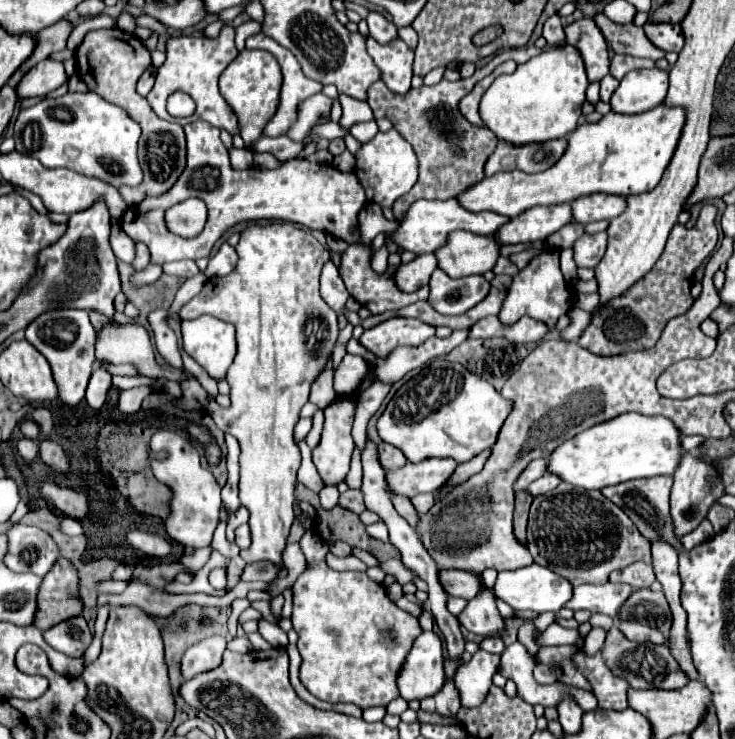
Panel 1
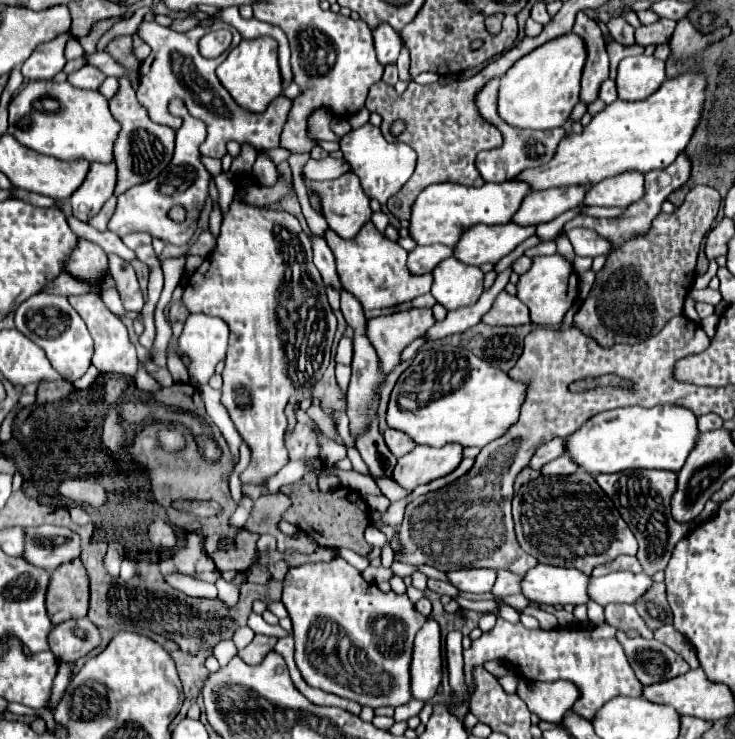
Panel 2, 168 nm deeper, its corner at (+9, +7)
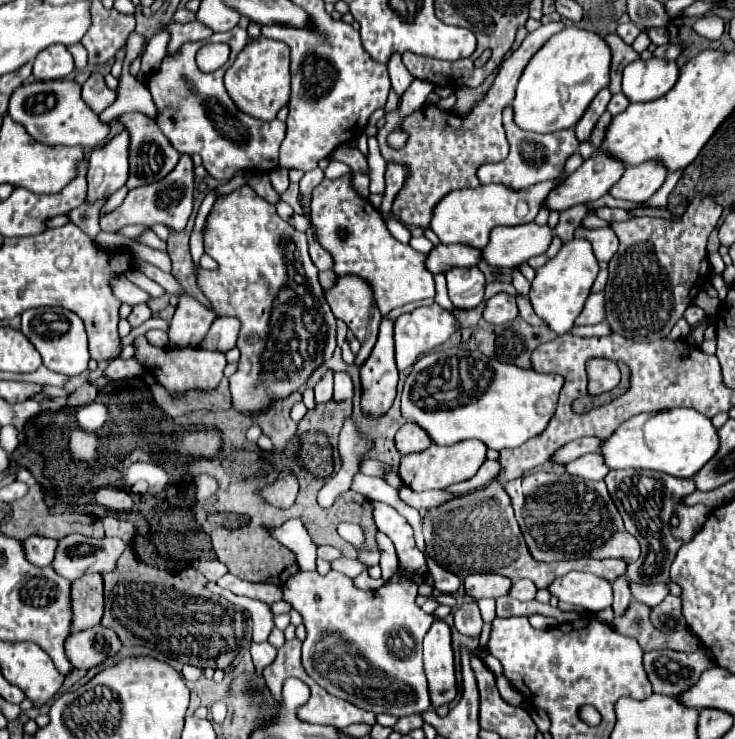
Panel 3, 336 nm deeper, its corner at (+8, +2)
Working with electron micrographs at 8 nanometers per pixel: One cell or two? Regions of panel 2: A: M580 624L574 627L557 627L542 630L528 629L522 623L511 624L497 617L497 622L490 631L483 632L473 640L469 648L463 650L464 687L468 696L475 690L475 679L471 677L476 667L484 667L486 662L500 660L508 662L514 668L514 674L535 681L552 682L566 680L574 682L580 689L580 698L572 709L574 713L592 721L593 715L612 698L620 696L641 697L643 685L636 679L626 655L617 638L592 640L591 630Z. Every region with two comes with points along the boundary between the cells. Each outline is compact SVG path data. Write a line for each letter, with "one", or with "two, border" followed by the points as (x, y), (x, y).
A: one

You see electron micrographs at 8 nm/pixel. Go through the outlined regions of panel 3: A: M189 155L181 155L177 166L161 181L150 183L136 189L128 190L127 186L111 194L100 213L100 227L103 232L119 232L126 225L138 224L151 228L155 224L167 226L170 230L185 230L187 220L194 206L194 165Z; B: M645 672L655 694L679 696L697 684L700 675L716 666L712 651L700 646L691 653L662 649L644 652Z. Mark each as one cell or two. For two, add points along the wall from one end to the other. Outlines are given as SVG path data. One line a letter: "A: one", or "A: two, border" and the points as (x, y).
A: two, border (128, 190), (123, 200), (116, 207), (100, 216)
B: one

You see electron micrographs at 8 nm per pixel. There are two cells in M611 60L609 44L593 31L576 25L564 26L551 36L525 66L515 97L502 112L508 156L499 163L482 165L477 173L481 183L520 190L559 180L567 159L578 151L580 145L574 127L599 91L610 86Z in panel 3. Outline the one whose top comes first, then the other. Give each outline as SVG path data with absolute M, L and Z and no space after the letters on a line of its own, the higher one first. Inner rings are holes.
M564 26L530 59L511 102L520 129L547 134L577 126L599 91L610 86L612 54L605 38L579 26Z
M505 107L502 112L502 124L509 145L508 156L499 163L488 163L478 169L478 179L483 185L500 184L510 189L527 189L539 183L559 180L567 159L578 151L580 141L574 128L560 129L553 133L541 134L520 129L514 121L514 110Z

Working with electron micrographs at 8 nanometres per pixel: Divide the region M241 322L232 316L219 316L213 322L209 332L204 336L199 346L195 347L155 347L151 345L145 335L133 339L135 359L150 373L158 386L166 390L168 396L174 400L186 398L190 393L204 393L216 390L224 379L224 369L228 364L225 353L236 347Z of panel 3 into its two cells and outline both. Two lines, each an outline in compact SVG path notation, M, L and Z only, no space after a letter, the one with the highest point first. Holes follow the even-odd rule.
M219 316L198 347L227 353L236 347L240 329L239 319L232 316Z
M145 335L135 337L132 345L135 348L135 359L153 376L156 384L162 386L168 396L174 400L186 398L190 393L212 392L224 379L223 371L228 363L223 352L209 351L198 346L155 347L145 339Z

